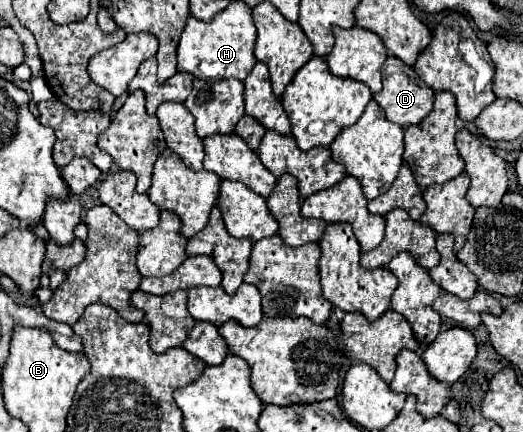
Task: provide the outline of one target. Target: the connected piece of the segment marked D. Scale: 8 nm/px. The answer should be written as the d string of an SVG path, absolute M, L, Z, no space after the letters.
M389 59L387 63L383 63L381 75L383 75L383 89L375 93L373 99L385 111L385 117L401 127L417 125L419 121L423 121L423 117L427 117L427 113L431 111L431 101L435 95L431 87L423 83L423 79L419 79L411 67L405 67L397 59Z

